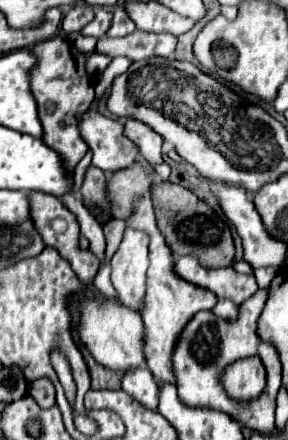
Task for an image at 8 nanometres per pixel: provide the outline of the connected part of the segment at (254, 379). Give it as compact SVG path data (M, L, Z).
M242 359L242 363L234 363L226 375L222 375L222 383L230 391L234 399L252 399L254 395L262 393L266 387L266 371L262 371L260 359Z

